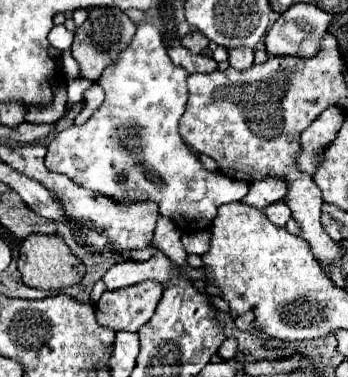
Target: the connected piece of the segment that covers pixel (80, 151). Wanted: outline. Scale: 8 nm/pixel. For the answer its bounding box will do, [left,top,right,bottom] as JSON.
[45,24,248,232]

